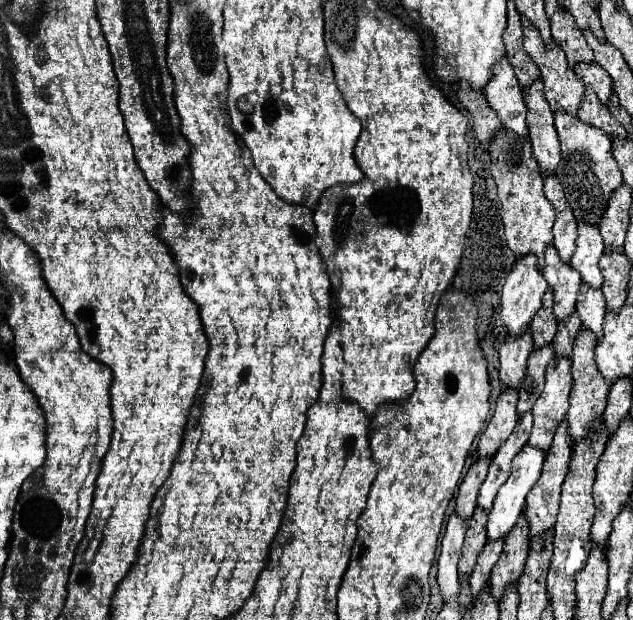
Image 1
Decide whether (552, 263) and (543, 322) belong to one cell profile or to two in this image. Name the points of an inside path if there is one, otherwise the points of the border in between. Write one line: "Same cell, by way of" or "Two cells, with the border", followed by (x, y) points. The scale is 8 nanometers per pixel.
Two cells, with the border (550, 287), (552, 288), (554, 294), (552, 311), (558, 323)

